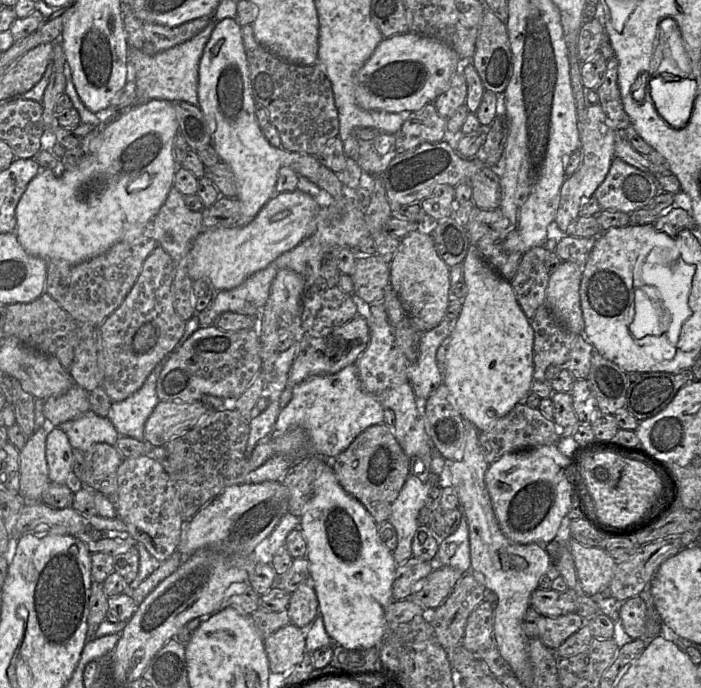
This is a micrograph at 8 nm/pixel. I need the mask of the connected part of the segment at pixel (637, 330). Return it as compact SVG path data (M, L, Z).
M641 288L634 292L634 318L629 329L636 339L663 334L657 312Z

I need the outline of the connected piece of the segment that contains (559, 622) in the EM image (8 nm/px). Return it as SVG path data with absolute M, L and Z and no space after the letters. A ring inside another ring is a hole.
M576 613L556 618L542 616L538 623L539 639L550 650L556 650L565 640L576 633L584 619Z

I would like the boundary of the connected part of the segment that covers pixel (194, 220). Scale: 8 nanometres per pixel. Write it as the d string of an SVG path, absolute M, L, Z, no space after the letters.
M173 186L153 218L153 238L156 241L163 241L165 234L171 233L172 242L162 242L161 246L175 265L185 266L185 257L203 230L202 210L197 212L189 210L185 196Z

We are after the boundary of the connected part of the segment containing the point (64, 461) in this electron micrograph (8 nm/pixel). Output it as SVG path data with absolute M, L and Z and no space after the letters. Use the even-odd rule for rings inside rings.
M59 427L50 428L47 434L46 461L50 482L66 485L68 475L73 471L73 447Z

